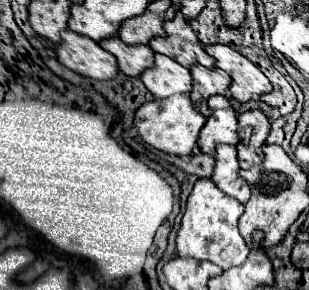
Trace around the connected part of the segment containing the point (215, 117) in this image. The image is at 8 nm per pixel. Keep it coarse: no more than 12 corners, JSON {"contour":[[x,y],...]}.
{"contour":[[223,95],[209,97],[213,113],[197,145],[213,155],[219,143],[239,143],[237,115]]}

